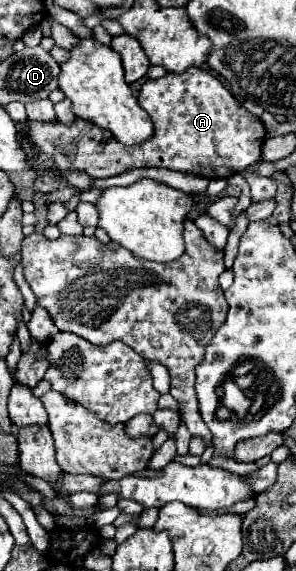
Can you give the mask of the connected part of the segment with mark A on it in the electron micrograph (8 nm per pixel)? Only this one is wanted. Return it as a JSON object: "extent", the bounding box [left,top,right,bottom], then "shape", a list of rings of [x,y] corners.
{"extent":[29,68,263,178],"shape":[[[187,68],[183,74],[147,80],[139,92],[139,104],[155,124],[155,134],[139,146],[123,146],[107,130],[81,118],[69,126],[29,122],[29,138],[41,150],[39,166],[45,172],[83,170],[91,178],[109,178],[131,168],[169,168],[205,178],[229,178],[261,160],[263,122],[249,114],[207,70]]]}

